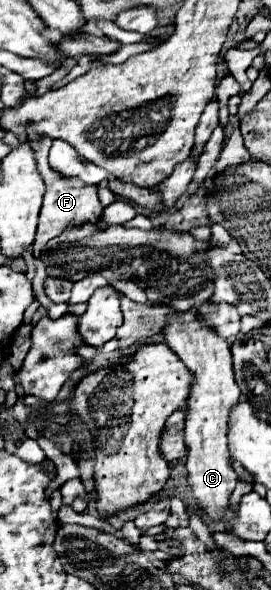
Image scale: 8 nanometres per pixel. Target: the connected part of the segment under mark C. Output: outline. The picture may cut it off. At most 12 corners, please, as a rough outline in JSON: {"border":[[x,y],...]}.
{"border":[[195,308],[173,312],[169,348],[193,372],[187,478],[211,520],[237,484],[231,348]]}

